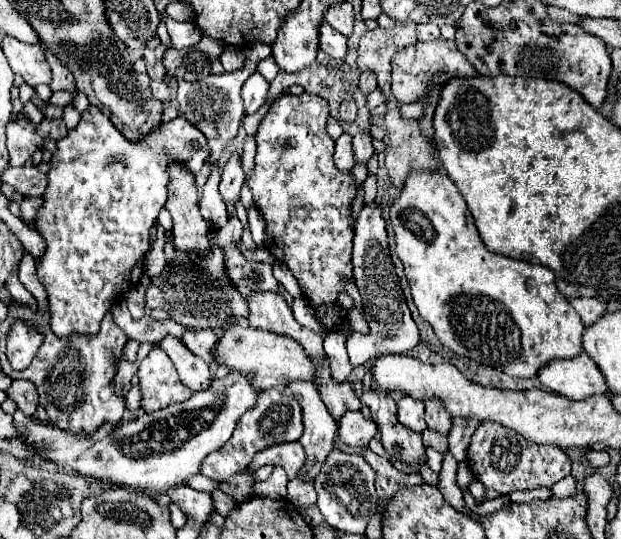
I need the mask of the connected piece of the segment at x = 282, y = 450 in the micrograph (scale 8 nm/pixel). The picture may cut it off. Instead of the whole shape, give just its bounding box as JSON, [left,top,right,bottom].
[249,441,305,481]

